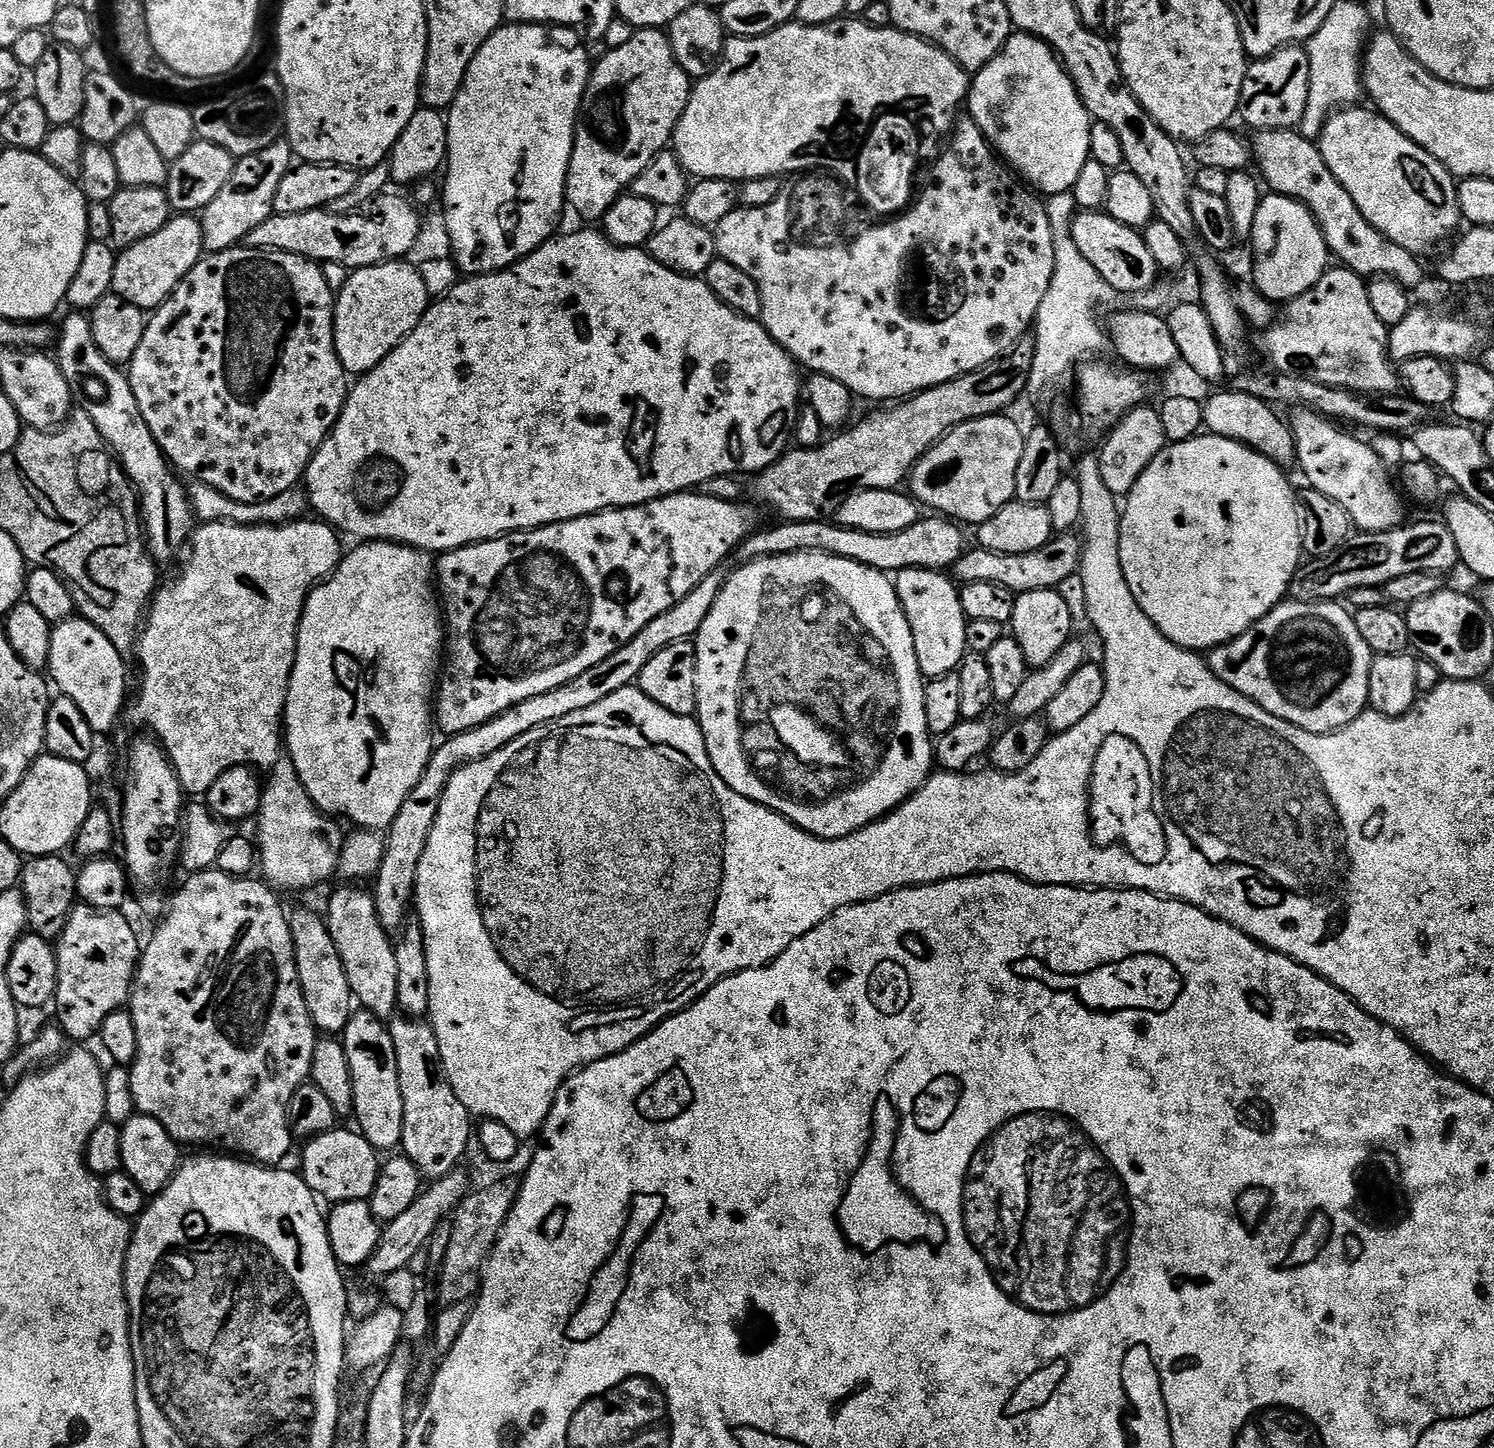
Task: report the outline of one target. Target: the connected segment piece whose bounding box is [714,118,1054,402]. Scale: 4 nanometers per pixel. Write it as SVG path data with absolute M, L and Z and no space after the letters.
M970 118L963 119L955 121L952 143L942 154L942 158L937 160L936 169L932 171L931 183L920 193L910 212L903 215L899 224L866 230L858 238L857 244L844 252L811 252L808 248L796 248L796 244L788 240L788 224L784 221L784 211L788 209L788 203L786 198L778 194L773 195L769 204L748 206L752 208L737 207L735 212L726 214L726 218L722 218L722 222L714 229L719 259L734 262L738 270L746 270L746 274L754 278L762 294L762 310L758 319L770 334L770 338L781 344L792 355L797 365L805 369L808 367L809 373L821 372L830 378L838 378L842 386L852 391L853 397L865 396L868 400L899 402L915 393L923 392L925 388L957 380L959 376L970 374L994 362L1025 339L1027 332L1024 331L1033 327L1038 306L1042 306L1042 298L1046 298L1046 290L1050 290L1050 282L1054 278L1054 238L1045 201L1035 191L1025 187L1005 167L1001 157L994 151L976 123Z

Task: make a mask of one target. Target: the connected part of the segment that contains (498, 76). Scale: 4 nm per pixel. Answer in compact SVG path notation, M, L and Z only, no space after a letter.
M515 22L505 23L495 34L490 37L482 46L482 50L478 50L478 54L474 54L474 62L470 62L470 70L466 70L466 78L462 82L462 90L458 90L458 98L454 98L452 107L447 109L446 119L448 122L448 159L446 161L446 171L444 176L444 188L442 184L442 200L444 196L444 228L448 231L448 244L452 247L450 253L451 259L454 261L457 269L465 277L484 276L488 272L500 272L503 268L508 268L511 264L517 264L522 258L526 258L534 250L538 250L547 240L553 239L554 233L557 231L556 223L560 220L560 211L566 208L566 193L568 191L568 167L570 166L570 158L572 157L572 148L576 144L576 126L580 114L580 104L584 101L584 92L588 89L588 78L590 75L590 61L585 45L581 42L582 36L577 29L562 28L559 26L549 26L547 24L518 24Z

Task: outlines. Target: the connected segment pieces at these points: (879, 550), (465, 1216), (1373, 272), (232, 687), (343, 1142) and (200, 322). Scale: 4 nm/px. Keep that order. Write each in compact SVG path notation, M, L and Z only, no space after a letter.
M921 518L914 526L898 530L894 534L870 534L862 530L844 528L827 520L790 520L776 522L773 528L753 531L740 543L734 553L737 565L748 564L751 560L761 560L767 556L785 556L795 552L825 552L827 556L837 556L870 566L885 574L895 574L907 568L925 568L935 572L951 569L965 552L966 543L961 525L948 518Z
M500 1180L497 1184L488 1184L485 1188L469 1191L450 1219L453 1224L450 1246L446 1249L446 1258L442 1262L441 1278L437 1282L439 1303L447 1306L454 1303L471 1301L480 1291L482 1265L488 1259L496 1239L504 1229L506 1218L516 1204L517 1181Z
M1286 128L1260 130L1253 136L1256 137L1251 137L1250 147L1255 167L1260 167L1263 183L1267 187L1269 184L1275 195L1289 196L1310 210L1322 230L1329 253L1335 259L1337 256L1343 267L1365 278L1385 276L1409 290L1415 290L1423 282L1421 257L1410 250L1402 250L1398 242L1390 242L1386 234L1374 230L1374 226L1362 218L1362 210L1354 206L1354 198L1350 198L1342 182L1330 174L1330 166L1326 166L1326 158L1322 158L1319 143L1308 140L1299 131Z
M301 518L283 524L233 524L222 520L204 522L193 531L190 543L183 557L184 569L169 584L161 583L156 595L150 601L142 631L138 637L138 660L140 664L140 693L136 696L136 705L132 708L132 716L140 724L149 728L161 748L172 761L172 769L180 779L180 787L193 797L203 797L218 782L221 774L226 774L239 764L255 766L260 770L271 769L282 752L282 717L288 701L288 683L296 661L296 639L300 629L300 619L304 613L304 603L312 589L322 580L327 580L333 570L339 566L342 555L341 537L331 524L319 519Z
M337 1126L331 1132L321 1136L313 1136L303 1145L304 1157L300 1160L299 1171L308 1189L317 1196L325 1196L333 1204L350 1202L351 1200L368 1200L372 1195L376 1179L380 1176L381 1157L375 1148L366 1142L359 1131L347 1132L343 1126Z
M247 246L228 248L225 252L213 252L200 259L194 270L190 270L186 278L182 278L170 299L151 313L146 330L142 334L142 342L138 342L138 350L126 372L134 390L134 398L138 402L138 410L142 410L142 418L146 418L146 426L150 426L150 434L154 434L168 463L177 473L185 477L193 476L193 481L210 486L239 504L260 504L297 487L304 479L304 469L312 461L312 455L331 434L348 400L350 380L336 353L335 329L334 293L330 286L326 286L323 267L317 261L307 260L304 256L295 256L289 252L274 252Z

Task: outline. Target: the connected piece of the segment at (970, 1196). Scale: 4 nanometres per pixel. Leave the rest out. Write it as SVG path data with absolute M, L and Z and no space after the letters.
M1031 1112L1025 1116L1015 1116L1007 1124L1003 1124L974 1154L964 1186L964 1225L970 1242L982 1254L982 1258L992 1269L996 1284L1007 1296L1011 1296L1017 1304L1031 1312L1041 1312L1043 1316L1064 1316L1068 1312L1077 1312L1079 1308L1090 1307L1123 1272L1130 1235L1130 1201L1124 1191L1124 1183L1113 1172L1112 1165L1071 1120L1059 1114Z

